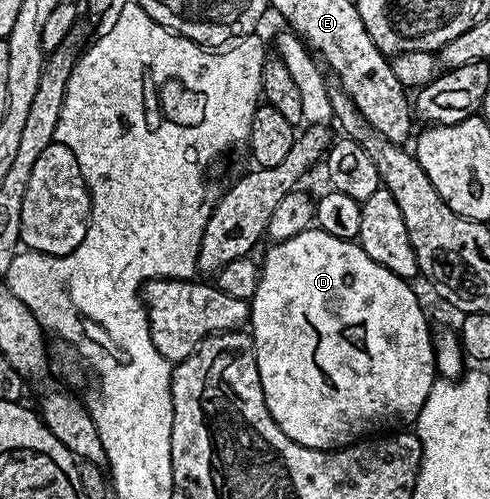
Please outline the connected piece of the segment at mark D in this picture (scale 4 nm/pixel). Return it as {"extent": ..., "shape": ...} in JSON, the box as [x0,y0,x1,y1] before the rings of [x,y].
{"extent":[248,228,436,450],"shape":[[[311,228],[292,236],[283,242],[275,242],[269,247],[263,258],[260,258],[258,287],[250,303],[250,320],[248,333],[254,340],[256,364],[260,372],[260,384],[264,388],[264,396],[268,404],[268,412],[272,412],[272,420],[280,424],[284,436],[296,440],[296,444],[304,444],[304,448],[317,450],[340,450],[343,446],[352,446],[355,442],[379,432],[390,432],[395,429],[394,422],[401,418],[417,419],[424,400],[428,400],[428,392],[436,380],[434,365],[434,340],[432,329],[426,323],[426,314],[418,303],[418,294],[407,279],[396,276],[388,268],[376,264],[368,252],[358,245],[357,241],[345,242],[328,232]]]}

